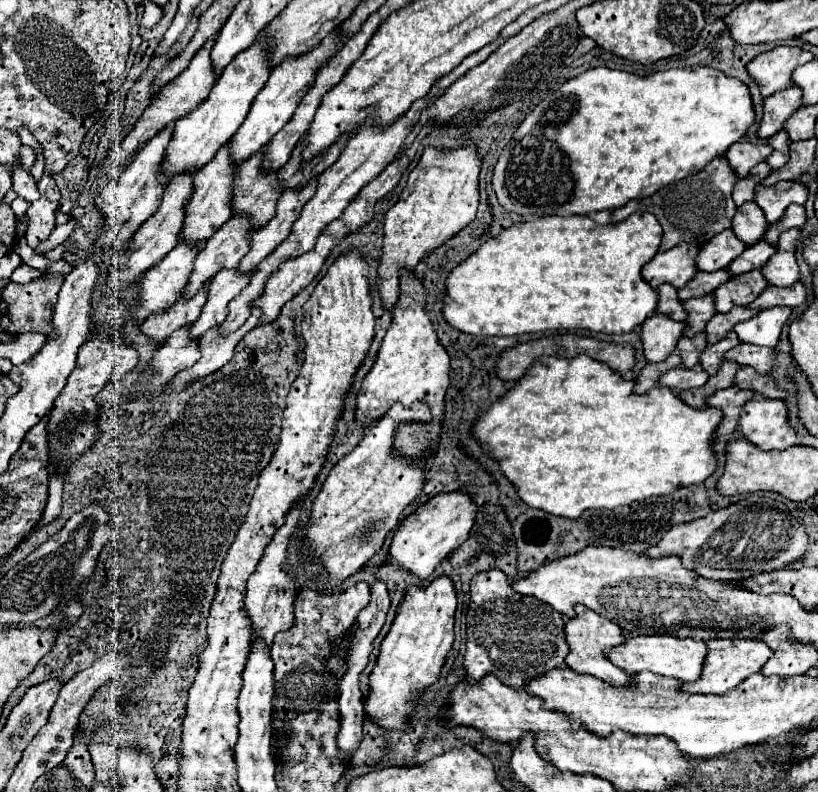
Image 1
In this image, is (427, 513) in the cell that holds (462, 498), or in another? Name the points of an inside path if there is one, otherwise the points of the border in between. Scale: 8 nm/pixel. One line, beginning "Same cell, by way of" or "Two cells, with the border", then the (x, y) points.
Same cell, by way of (445, 510)

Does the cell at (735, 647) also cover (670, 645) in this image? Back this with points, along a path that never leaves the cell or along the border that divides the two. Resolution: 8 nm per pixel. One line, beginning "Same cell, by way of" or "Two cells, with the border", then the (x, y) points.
Two cells, with the border (681, 683), (693, 682), (700, 678), (702, 668), (704, 667), (705, 655), (707, 654), (706, 643)

